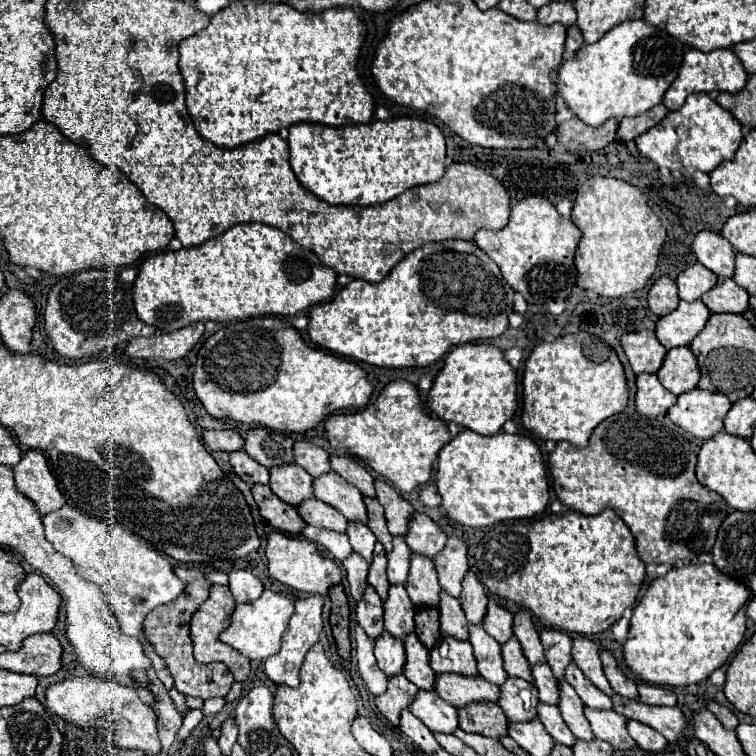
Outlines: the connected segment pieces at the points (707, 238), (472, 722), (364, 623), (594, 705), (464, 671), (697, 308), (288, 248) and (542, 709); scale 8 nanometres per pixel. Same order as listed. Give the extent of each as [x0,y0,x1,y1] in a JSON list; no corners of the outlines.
[[693,231,735,279],[459,703,509,739],[357,587,383,641],[565,663,613,709],[431,637,479,675],[655,301,711,349],[133,223,337,331],[537,703,575,747]]

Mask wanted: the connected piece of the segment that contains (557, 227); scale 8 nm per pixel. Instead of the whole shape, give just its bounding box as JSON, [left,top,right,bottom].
[475,197,581,303]

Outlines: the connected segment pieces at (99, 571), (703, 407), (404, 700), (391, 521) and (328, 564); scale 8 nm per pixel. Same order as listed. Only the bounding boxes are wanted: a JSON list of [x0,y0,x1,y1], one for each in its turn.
[[43,505,183,635],[667,389,731,439],[375,675,419,727],[375,479,415,537],[267,533,343,595]]

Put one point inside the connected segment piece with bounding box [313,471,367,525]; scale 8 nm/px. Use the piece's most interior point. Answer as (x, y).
(334, 490)

